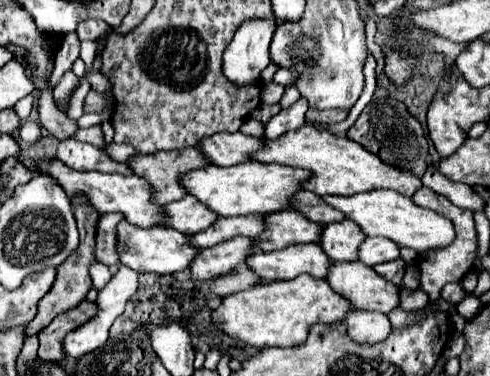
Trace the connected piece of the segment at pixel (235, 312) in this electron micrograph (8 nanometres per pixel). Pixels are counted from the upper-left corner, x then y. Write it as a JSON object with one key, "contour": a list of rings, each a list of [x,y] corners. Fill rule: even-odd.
{"contour":[[[301,274],[295,280],[265,282],[225,296],[221,306],[213,312],[213,324],[231,338],[239,338],[251,346],[299,346],[307,340],[313,324],[337,324],[343,322],[349,312],[351,302],[325,284],[323,278]]]}

